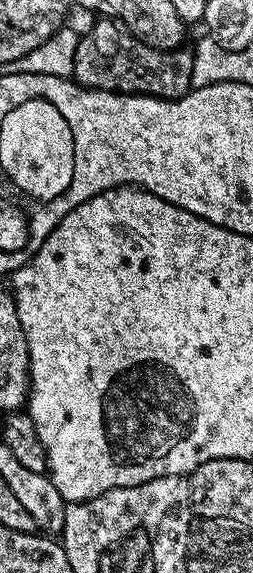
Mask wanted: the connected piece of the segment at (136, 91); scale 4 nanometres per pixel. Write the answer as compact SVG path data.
M114 17L99 19L82 32L75 58L74 80L94 91L117 91L124 95L152 95L158 99L180 99L192 90L193 54L187 49L160 51L135 36Z

